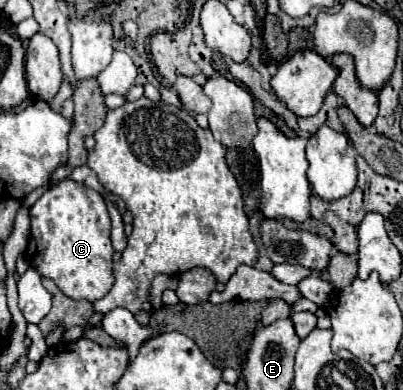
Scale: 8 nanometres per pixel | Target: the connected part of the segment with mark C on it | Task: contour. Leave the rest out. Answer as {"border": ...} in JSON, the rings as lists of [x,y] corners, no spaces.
{"border":[[[65,178],[53,188],[49,188],[29,208],[29,216],[31,216],[31,236],[25,250],[27,256],[25,260],[29,262],[29,266],[33,266],[41,278],[51,278],[59,286],[59,290],[73,300],[93,302],[97,298],[103,298],[113,286],[113,254],[115,254],[109,238],[111,220],[105,198],[99,192],[87,188],[85,184]]]}

